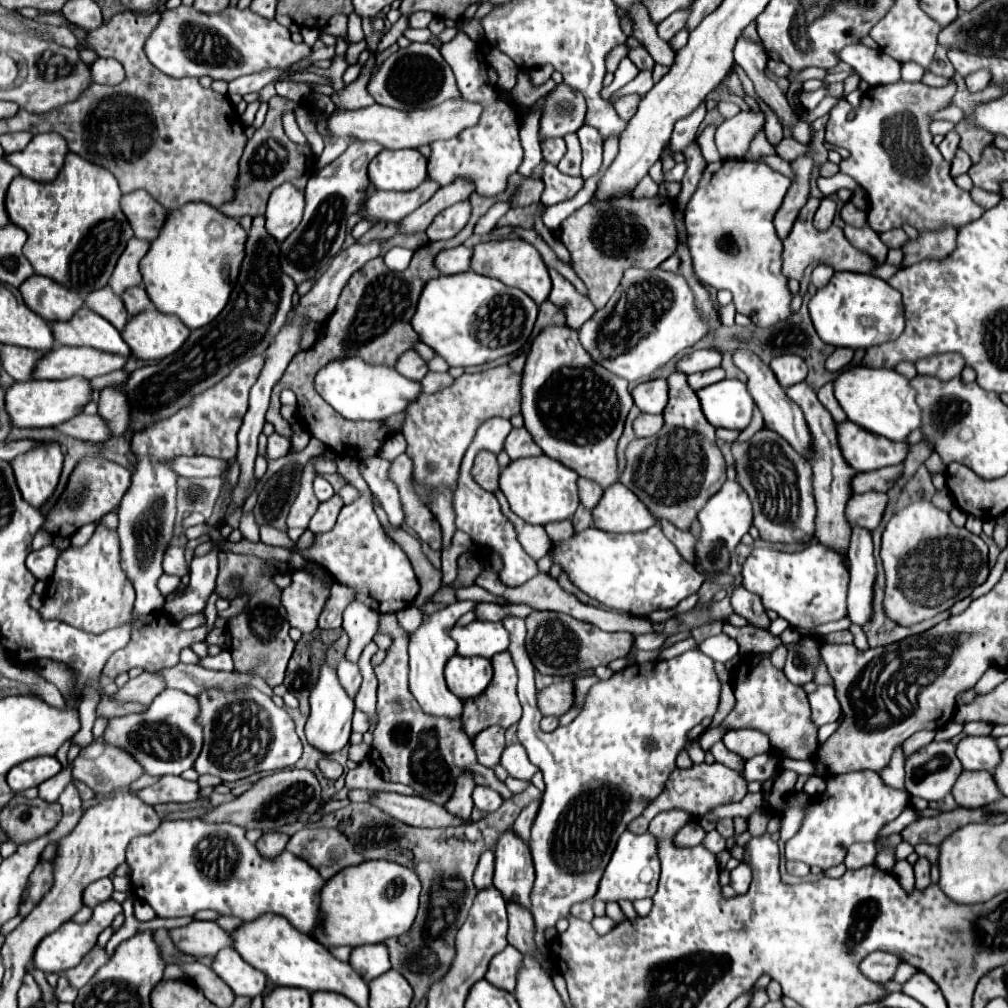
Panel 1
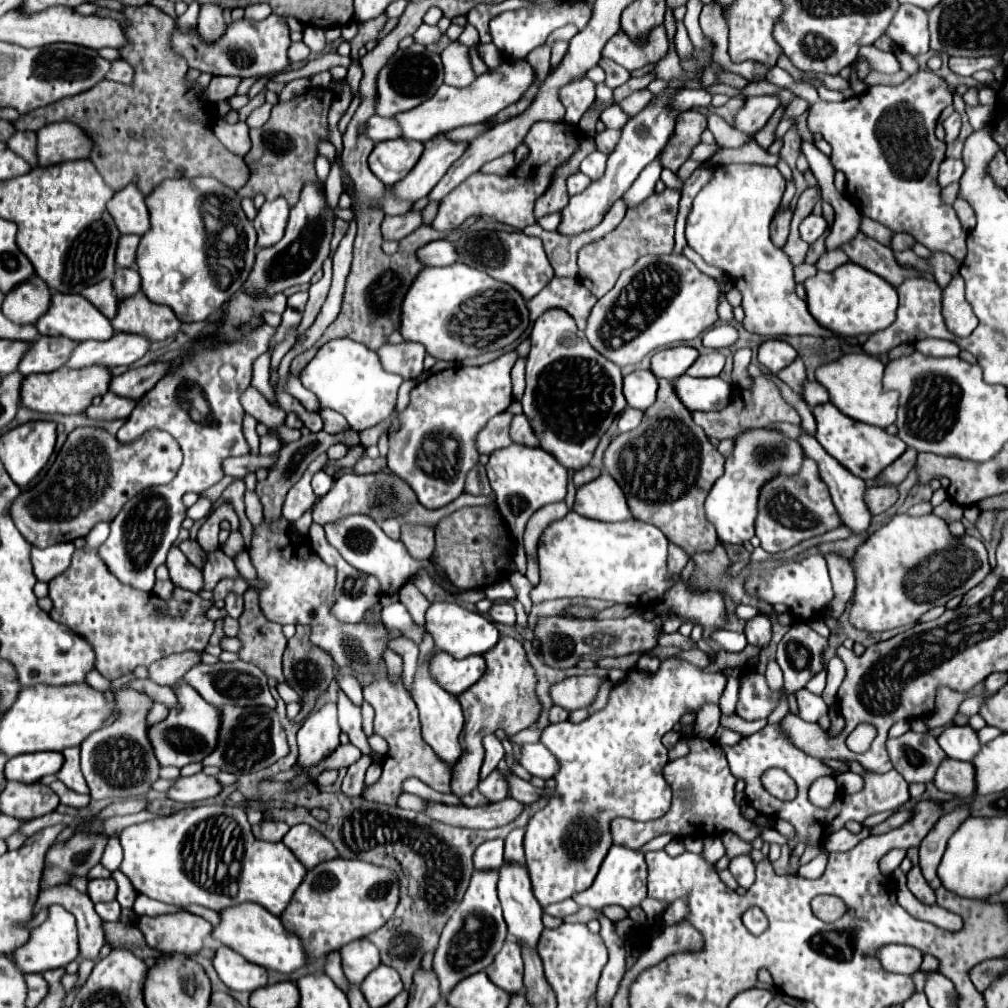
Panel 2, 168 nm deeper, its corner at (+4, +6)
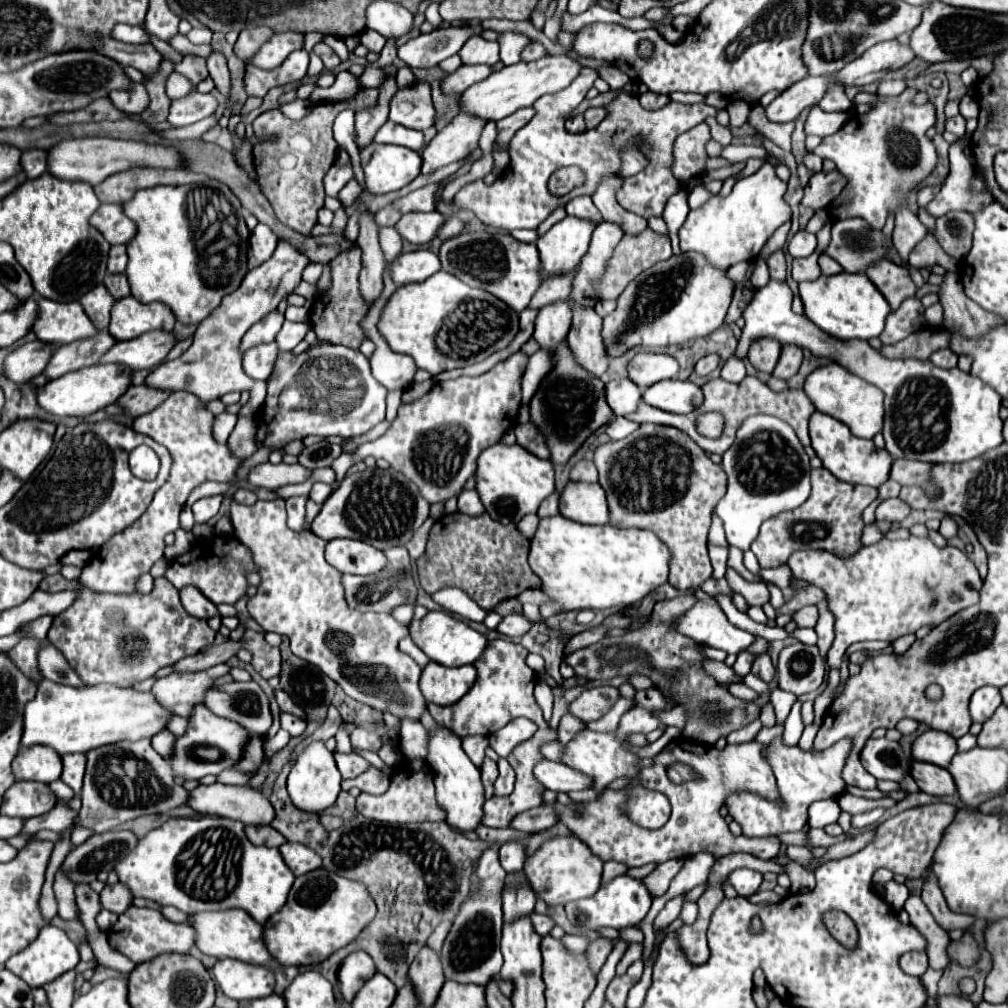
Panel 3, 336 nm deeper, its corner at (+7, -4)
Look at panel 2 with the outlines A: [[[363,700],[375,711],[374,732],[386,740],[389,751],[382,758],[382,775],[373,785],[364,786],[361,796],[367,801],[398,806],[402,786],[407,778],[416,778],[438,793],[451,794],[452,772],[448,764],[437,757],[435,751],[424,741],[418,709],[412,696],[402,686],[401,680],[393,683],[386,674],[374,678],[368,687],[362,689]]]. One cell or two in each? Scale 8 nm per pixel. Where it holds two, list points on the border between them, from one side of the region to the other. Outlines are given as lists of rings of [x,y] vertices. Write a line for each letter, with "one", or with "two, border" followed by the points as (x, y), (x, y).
A: one

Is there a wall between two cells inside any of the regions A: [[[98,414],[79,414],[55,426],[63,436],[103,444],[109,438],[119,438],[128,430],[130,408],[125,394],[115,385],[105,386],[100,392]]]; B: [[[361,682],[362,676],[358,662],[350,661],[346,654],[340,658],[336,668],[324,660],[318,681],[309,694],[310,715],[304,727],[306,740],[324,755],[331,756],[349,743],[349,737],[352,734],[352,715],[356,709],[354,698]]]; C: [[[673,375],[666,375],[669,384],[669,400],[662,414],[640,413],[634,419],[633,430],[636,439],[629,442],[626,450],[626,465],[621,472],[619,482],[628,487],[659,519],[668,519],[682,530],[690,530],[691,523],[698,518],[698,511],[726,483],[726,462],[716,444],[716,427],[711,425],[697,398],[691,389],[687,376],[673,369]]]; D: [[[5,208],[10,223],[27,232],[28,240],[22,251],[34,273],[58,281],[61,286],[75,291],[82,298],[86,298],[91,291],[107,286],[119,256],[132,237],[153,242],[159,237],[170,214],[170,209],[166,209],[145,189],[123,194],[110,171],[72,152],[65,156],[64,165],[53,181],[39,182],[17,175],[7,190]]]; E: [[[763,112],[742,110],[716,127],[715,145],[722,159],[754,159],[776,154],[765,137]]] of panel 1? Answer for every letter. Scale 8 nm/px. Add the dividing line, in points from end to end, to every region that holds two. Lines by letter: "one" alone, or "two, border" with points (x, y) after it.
A: two, border (98, 414), (107, 427), (110, 437)
B: two, border (336, 668), (340, 685), (353, 698)
C: two, border (662, 413), (663, 426), (656, 435), (636, 438)
D: two, border (123, 194), (119, 200), (120, 208), (134, 236)
E: two, border (762, 129), (751, 139), (744, 156), (745, 158)

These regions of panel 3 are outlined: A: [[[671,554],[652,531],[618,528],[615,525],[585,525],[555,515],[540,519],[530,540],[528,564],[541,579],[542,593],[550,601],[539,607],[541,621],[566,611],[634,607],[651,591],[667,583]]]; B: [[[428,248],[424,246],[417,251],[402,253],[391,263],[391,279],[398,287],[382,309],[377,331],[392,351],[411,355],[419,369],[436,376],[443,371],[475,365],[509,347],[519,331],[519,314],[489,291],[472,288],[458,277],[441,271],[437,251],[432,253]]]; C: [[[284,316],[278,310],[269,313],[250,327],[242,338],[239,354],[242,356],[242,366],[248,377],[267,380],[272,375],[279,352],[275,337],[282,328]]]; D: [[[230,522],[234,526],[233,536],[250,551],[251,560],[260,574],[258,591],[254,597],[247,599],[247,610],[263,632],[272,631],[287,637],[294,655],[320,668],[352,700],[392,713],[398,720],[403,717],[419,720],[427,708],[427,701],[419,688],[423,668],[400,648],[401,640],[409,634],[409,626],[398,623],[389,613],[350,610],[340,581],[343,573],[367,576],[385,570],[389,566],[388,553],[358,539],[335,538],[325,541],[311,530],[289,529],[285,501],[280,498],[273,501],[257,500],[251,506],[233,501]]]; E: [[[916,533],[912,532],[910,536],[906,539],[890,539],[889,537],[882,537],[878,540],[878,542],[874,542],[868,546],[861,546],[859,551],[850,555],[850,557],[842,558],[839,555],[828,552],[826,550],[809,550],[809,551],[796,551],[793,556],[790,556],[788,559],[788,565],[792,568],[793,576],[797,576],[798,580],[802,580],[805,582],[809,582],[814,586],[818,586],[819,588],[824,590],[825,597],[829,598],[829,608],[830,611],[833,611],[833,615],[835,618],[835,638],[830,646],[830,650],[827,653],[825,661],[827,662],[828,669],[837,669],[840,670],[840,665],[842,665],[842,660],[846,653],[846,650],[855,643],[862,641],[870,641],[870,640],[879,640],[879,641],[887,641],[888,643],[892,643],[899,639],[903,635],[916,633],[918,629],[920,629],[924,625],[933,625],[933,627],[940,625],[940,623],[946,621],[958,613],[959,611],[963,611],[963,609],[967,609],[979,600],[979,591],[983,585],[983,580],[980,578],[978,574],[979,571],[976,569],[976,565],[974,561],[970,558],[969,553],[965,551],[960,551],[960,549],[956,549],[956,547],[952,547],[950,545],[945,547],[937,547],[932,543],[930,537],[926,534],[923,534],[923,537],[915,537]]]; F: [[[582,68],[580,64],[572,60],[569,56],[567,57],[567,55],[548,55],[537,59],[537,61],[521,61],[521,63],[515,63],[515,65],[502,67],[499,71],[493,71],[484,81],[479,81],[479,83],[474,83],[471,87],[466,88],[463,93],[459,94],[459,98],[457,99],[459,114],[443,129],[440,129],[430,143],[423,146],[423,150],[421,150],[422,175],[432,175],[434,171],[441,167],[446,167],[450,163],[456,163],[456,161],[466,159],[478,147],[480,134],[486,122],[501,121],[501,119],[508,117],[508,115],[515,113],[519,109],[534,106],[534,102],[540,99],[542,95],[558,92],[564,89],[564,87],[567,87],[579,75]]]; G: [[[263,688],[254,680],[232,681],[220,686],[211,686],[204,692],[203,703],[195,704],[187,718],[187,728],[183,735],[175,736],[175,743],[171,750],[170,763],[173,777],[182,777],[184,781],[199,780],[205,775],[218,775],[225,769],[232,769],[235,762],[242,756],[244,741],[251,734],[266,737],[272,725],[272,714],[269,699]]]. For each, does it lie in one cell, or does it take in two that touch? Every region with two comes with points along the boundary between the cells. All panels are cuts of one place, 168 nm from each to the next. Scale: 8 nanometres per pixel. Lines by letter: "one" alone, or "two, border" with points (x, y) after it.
A: one
B: two, border (440, 270), (423, 280), (398, 286)
C: two, border (274, 342), (262, 343), (251, 347), (244, 356)
D: two, border (327, 541), (324, 545), (324, 558), (341, 573)
E: one
F: two, border (459, 114), (465, 113), (485, 122)
G: two, border (202, 703), (215, 714), (229, 718), (241, 725), (250, 734)

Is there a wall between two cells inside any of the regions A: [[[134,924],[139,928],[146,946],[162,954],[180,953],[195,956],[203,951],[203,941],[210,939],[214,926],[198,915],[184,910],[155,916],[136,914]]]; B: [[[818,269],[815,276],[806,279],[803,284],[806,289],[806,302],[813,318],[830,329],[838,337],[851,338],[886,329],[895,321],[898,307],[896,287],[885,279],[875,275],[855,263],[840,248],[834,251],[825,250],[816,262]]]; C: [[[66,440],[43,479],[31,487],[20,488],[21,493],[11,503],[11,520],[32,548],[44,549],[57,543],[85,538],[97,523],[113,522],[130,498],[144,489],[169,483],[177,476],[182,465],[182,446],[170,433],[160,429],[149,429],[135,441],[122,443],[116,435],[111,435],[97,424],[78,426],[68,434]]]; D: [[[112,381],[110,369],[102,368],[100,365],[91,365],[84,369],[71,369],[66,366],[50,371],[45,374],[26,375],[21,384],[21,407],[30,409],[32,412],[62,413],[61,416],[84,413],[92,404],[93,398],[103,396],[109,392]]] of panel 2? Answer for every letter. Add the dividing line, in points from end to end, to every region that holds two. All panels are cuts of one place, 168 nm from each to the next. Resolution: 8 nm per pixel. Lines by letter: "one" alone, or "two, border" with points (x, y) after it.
A: one
B: two, border (849, 260), (831, 271), (818, 270)
C: one
D: one

